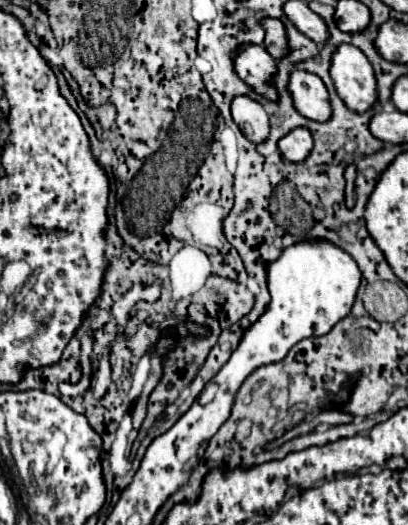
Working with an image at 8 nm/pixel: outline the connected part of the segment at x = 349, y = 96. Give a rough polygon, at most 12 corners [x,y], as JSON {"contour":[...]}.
{"contour":[[353,45],[331,53],[331,79],[345,105],[377,101],[369,59]]}

